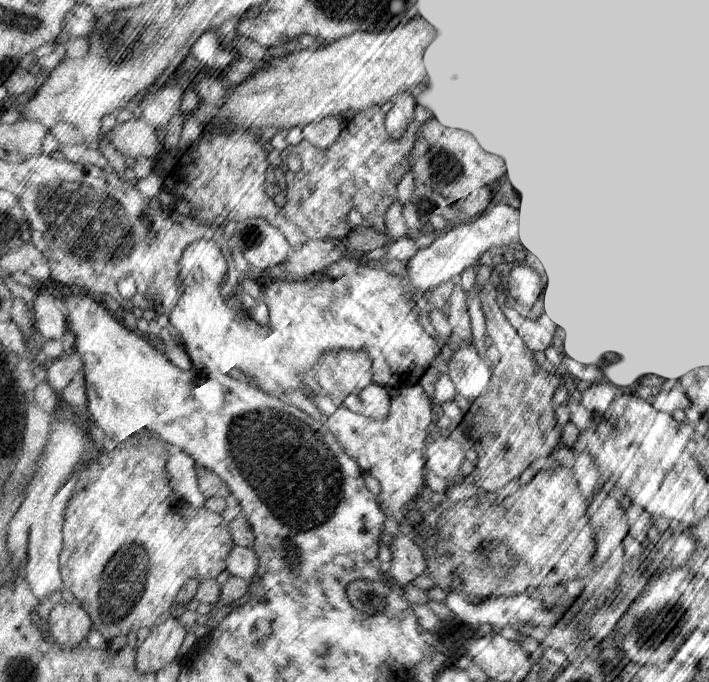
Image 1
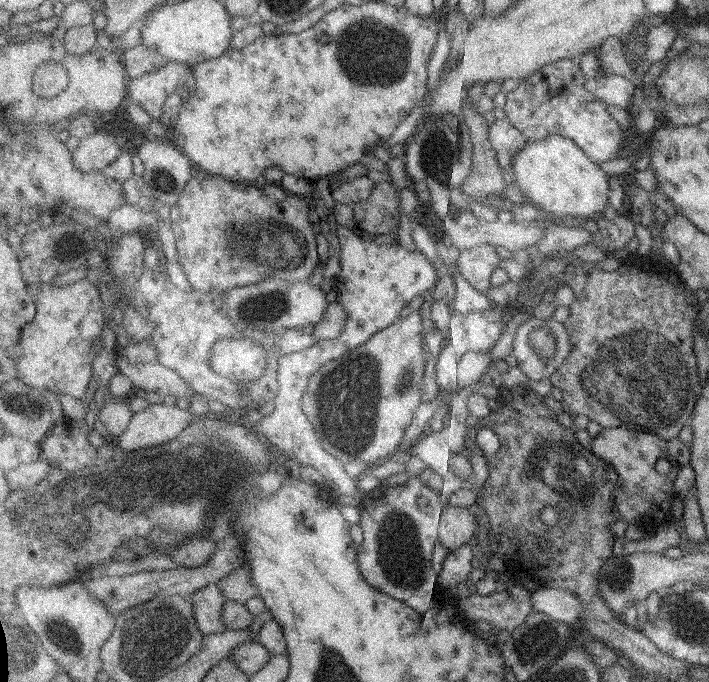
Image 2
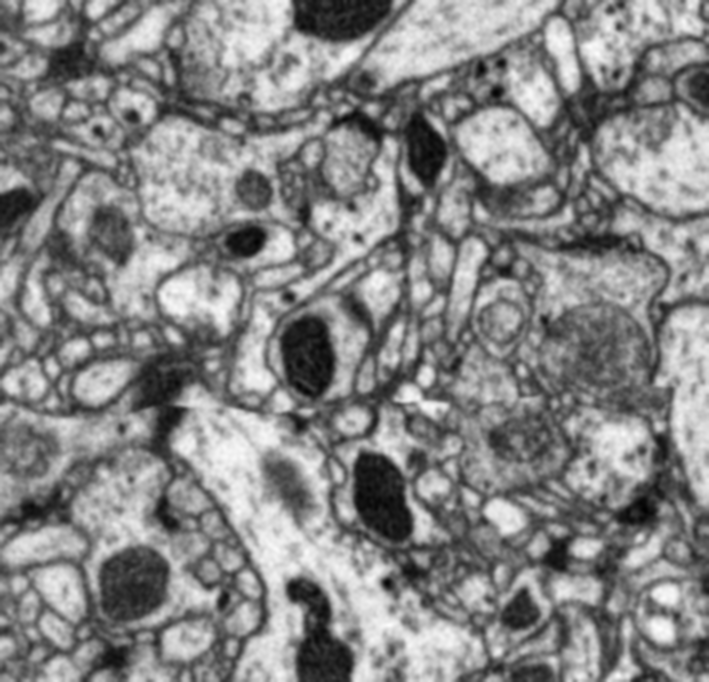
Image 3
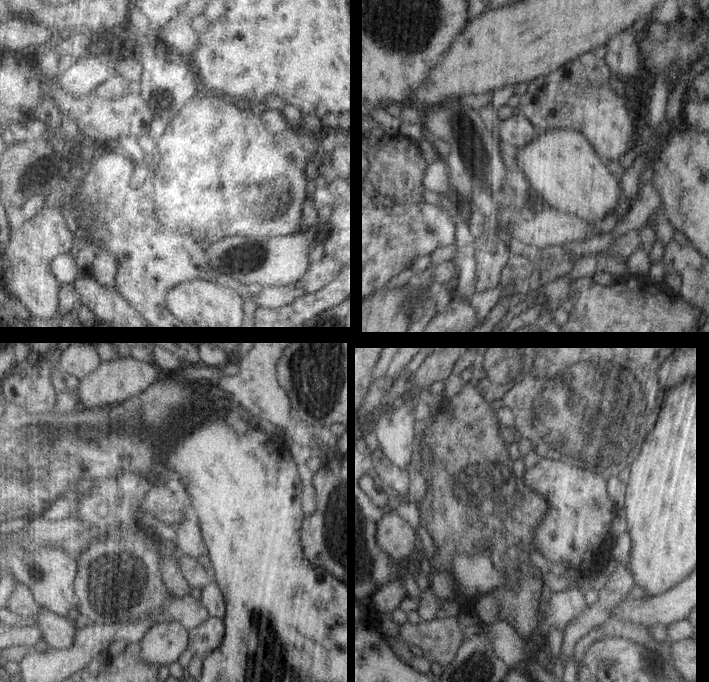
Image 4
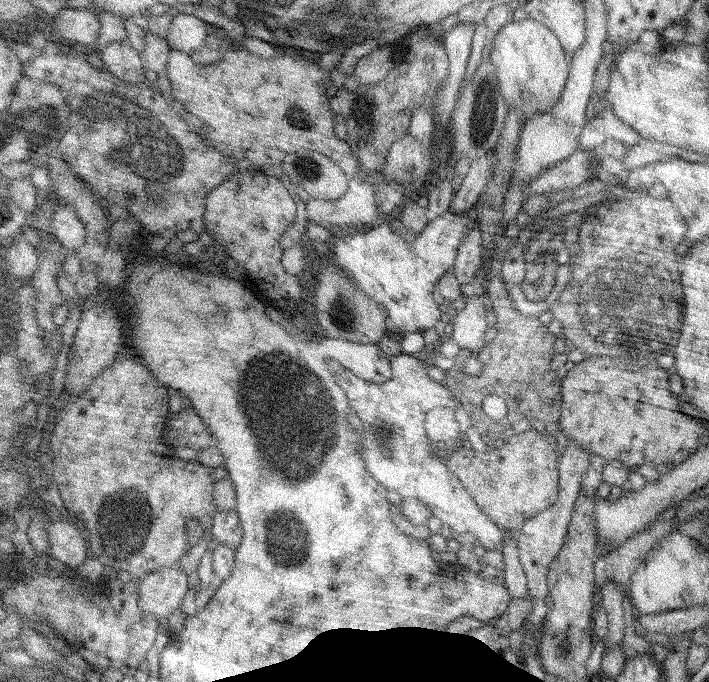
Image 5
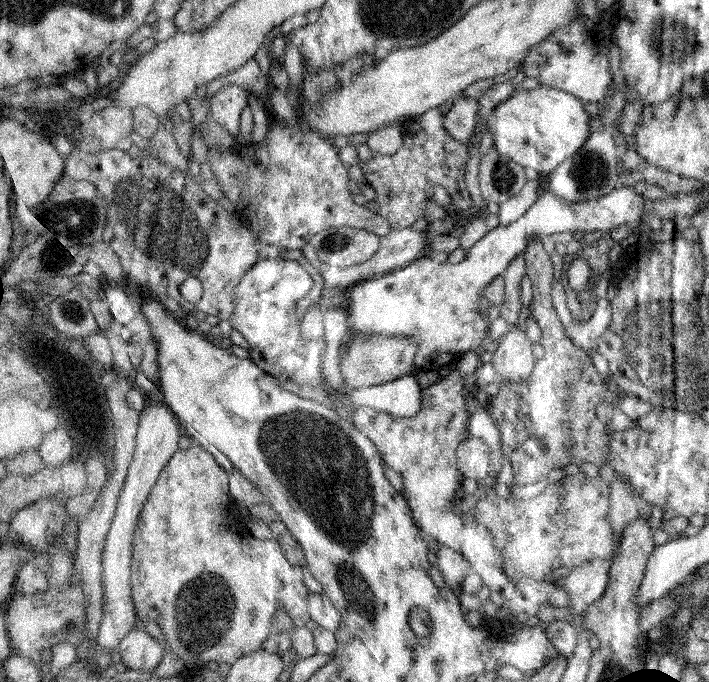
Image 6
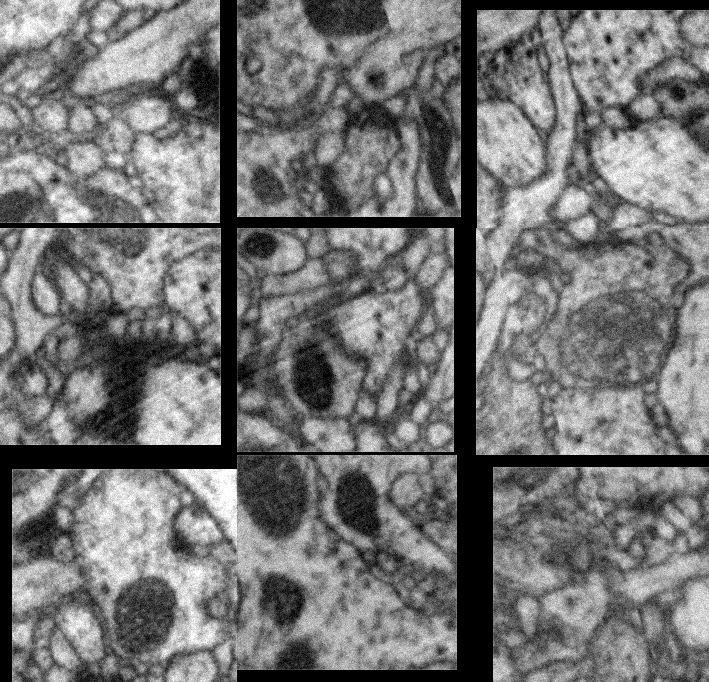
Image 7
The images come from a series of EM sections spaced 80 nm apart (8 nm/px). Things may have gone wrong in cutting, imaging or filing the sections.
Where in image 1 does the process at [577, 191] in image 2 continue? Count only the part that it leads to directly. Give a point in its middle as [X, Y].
[457, 154]

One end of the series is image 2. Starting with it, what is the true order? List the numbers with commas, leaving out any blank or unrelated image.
2, 4, 3, 7, 5, 6, 1

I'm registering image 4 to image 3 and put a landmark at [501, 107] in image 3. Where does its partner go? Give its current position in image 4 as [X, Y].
[556, 125]

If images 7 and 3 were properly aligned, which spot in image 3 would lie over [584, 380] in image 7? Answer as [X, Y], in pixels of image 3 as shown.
[595, 396]

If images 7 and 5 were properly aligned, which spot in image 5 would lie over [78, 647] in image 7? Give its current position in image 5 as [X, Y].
[60, 549]

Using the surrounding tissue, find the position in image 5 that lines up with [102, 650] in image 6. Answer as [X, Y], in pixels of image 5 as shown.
[30, 540]

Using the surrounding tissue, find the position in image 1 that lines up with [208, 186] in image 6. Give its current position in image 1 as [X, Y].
[138, 182]

